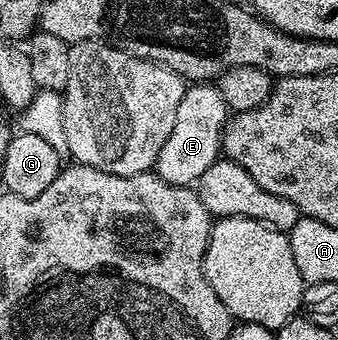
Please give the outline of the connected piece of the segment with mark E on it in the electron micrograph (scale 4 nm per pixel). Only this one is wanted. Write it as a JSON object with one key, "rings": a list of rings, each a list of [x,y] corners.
{"rings":[[[198,81],[187,86],[184,97],[176,109],[176,125],[160,149],[160,157],[153,170],[164,181],[174,187],[189,187],[197,184],[198,178],[220,157],[222,149],[222,130],[226,128],[228,108],[218,92],[217,86],[206,81]]]}

